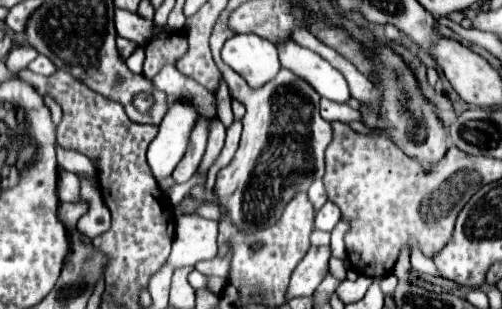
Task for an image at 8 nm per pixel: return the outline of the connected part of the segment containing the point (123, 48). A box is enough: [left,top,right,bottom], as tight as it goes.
[116,37,138,61]

